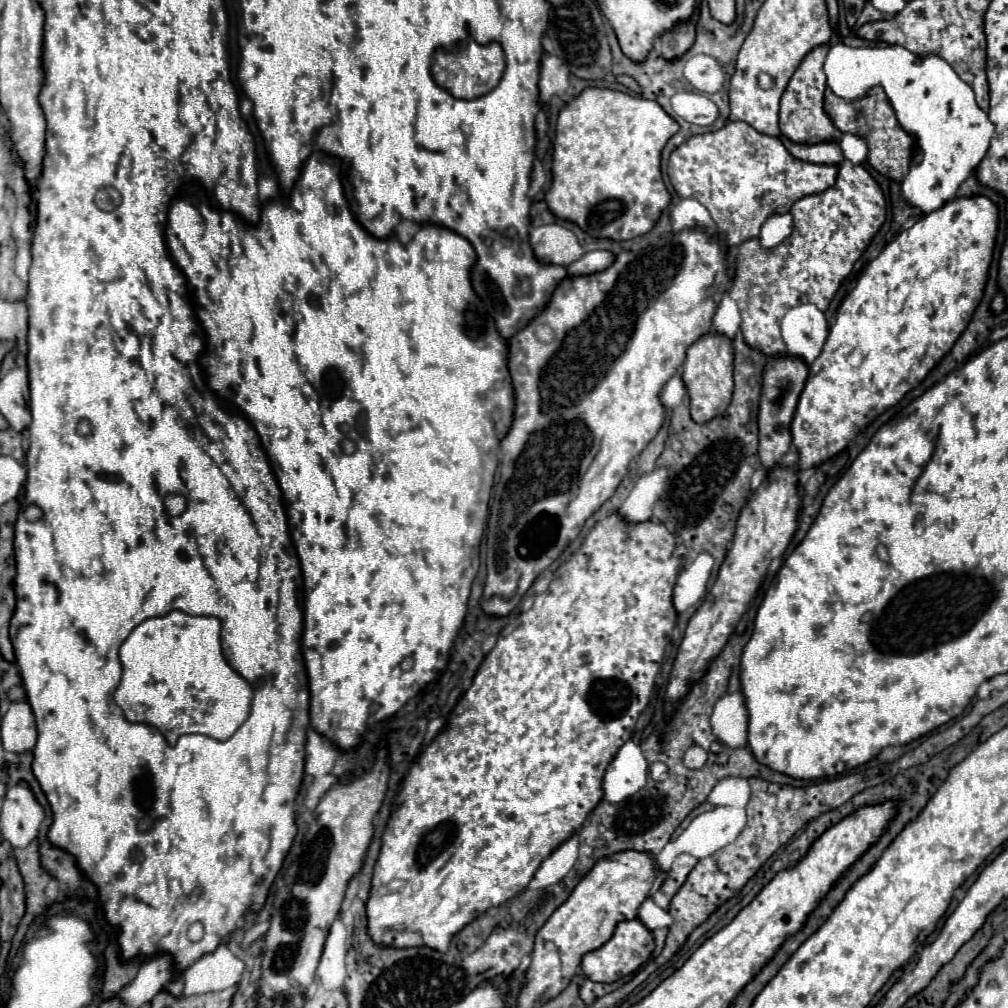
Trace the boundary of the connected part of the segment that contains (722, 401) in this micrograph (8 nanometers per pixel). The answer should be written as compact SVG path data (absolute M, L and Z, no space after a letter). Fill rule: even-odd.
M707 333L699 337L687 351L687 359L683 363L683 381L687 385L691 397L691 417L697 423L705 423L717 415L721 415L733 393L733 343L727 335Z

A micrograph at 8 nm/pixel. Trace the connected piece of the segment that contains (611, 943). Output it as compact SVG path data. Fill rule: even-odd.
M633 919L633 921L621 921L613 933L613 937L603 945L599 947L597 951L591 951L583 957L581 961L581 969L583 973L587 975L587 979L591 981L599 981L599 983L613 983L617 981L619 977L625 977L625 975L631 975L633 971L637 971L653 953L655 949L655 941L653 941L653 935L647 931L647 927L639 921L639 919Z

